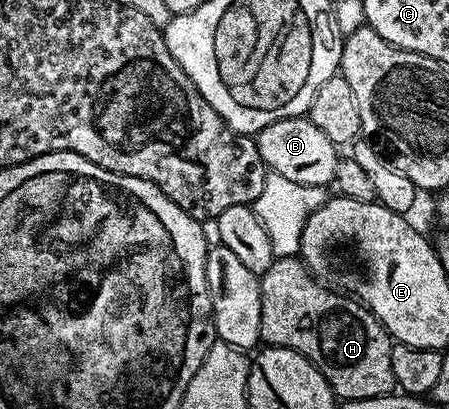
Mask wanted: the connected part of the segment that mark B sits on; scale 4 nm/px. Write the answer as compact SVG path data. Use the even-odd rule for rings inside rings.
M308 116L279 119L263 127L255 135L257 150L269 173L283 175L283 179L292 179L295 183L328 186L337 176L339 149L311 123Z

